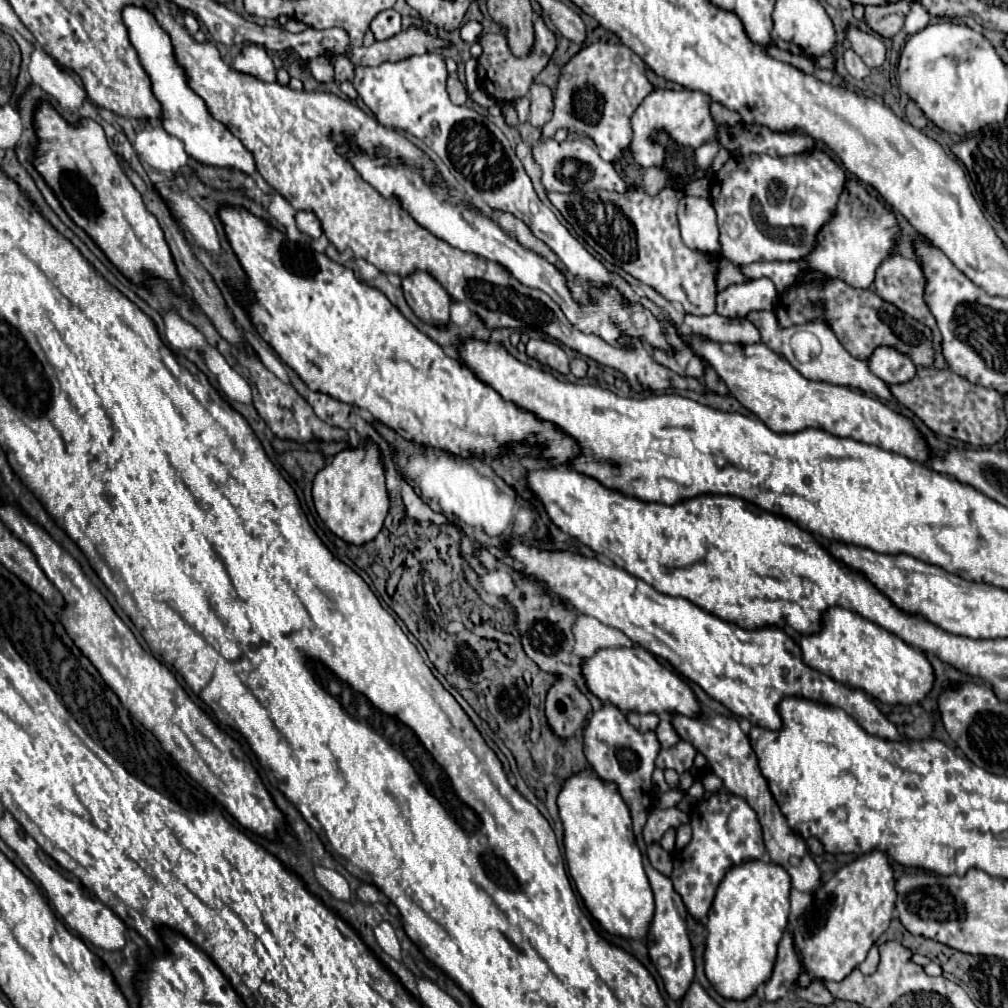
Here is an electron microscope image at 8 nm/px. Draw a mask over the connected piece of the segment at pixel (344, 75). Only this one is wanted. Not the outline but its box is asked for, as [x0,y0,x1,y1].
[333,54,353,84]

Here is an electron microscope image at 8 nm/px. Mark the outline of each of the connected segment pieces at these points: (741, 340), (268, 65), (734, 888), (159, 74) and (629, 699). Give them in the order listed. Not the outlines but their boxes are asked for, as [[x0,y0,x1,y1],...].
[[685,314,760,345],[233,44,275,82],[705,860,791,1000],[123,6,257,176],[581,646,699,716]]

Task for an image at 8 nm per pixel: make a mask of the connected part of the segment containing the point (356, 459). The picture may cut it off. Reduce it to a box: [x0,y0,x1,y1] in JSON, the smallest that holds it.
[313,444,389,546]

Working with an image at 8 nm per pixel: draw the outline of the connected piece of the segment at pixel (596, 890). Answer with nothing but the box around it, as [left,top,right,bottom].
[557,770,653,944]

